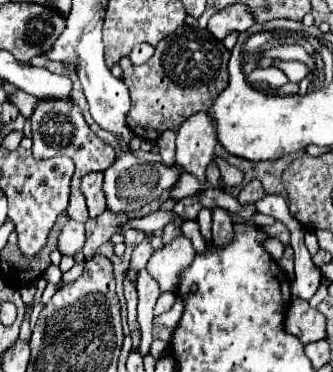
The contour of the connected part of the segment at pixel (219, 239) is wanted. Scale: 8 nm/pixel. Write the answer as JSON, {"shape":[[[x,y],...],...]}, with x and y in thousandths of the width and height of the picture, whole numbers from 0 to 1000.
{"shape":[[[640,562],[640,659],[676,664],[700,642],[700,605],[676,562]]]}

